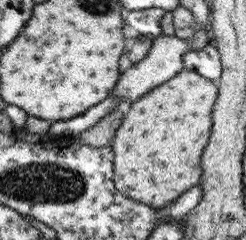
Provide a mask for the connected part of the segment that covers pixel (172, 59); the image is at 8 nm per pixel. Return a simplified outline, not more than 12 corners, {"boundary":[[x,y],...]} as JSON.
{"boundary":[[160,34],[112,96],[132,104],[184,68],[191,39]]}

